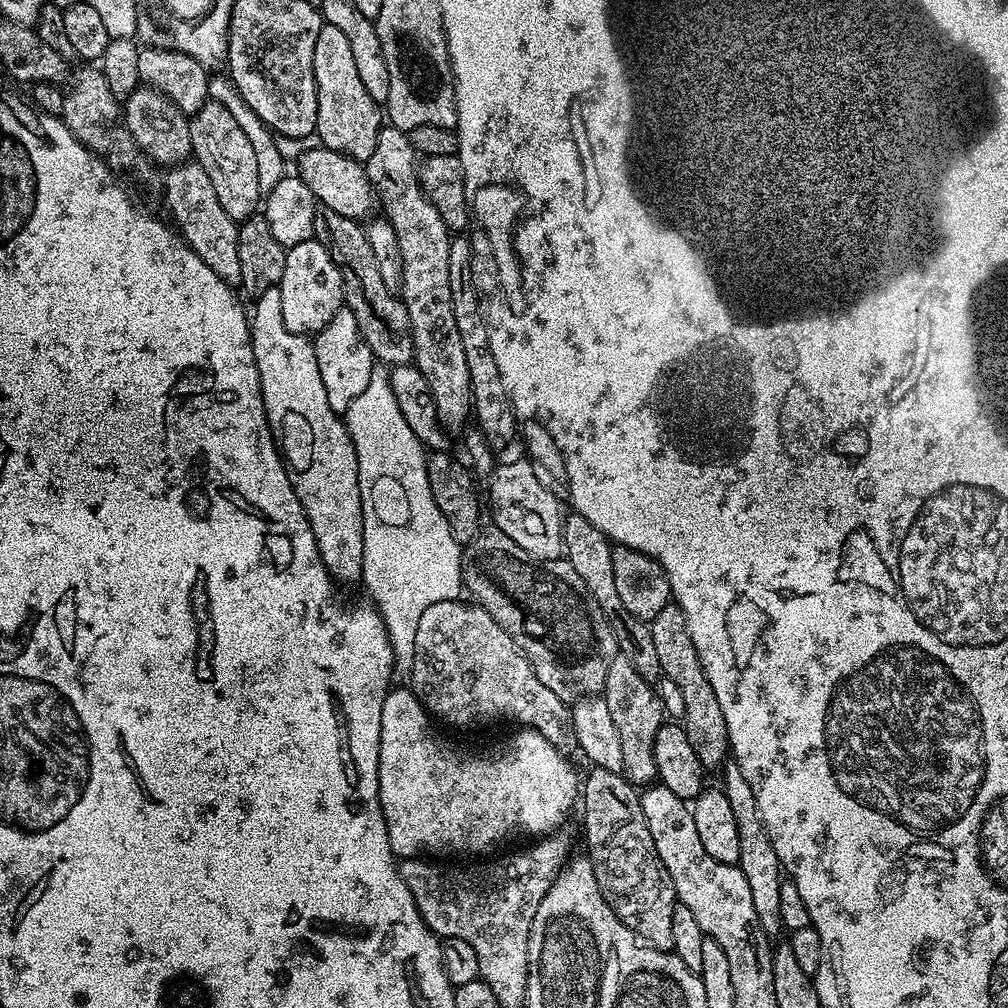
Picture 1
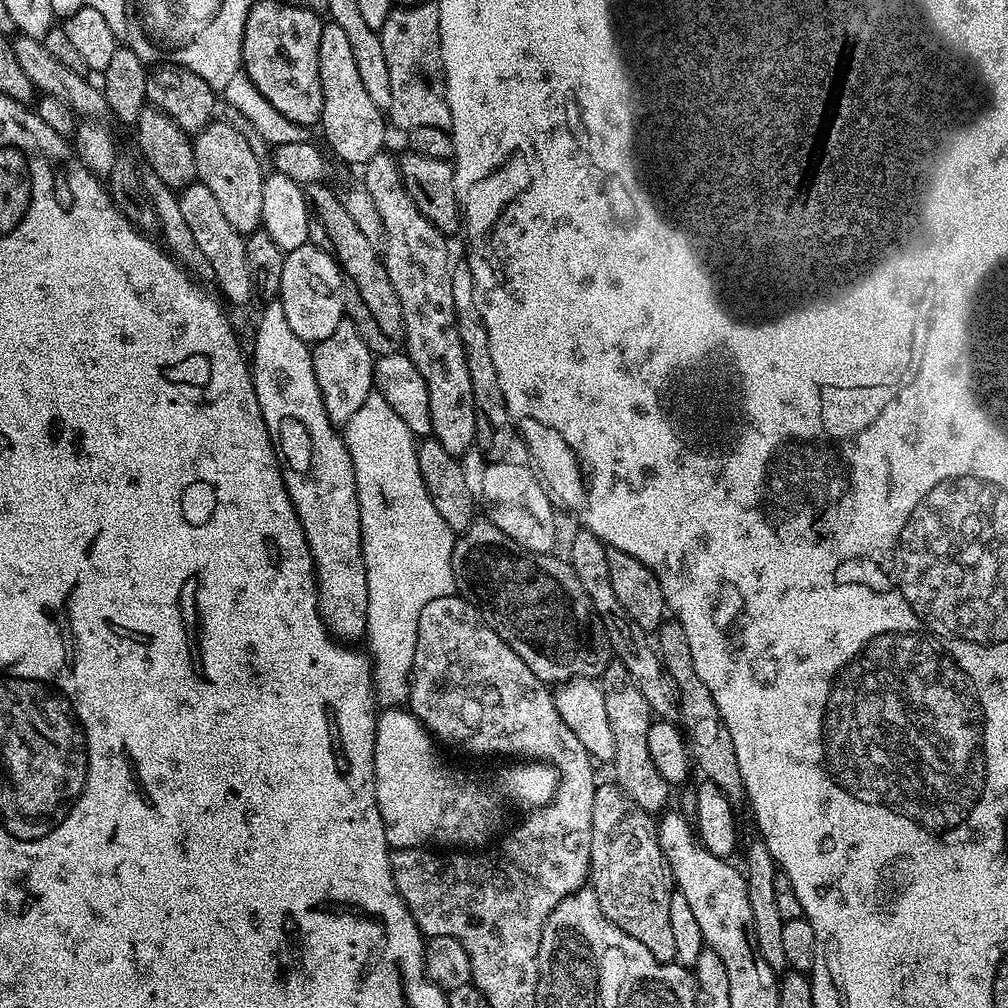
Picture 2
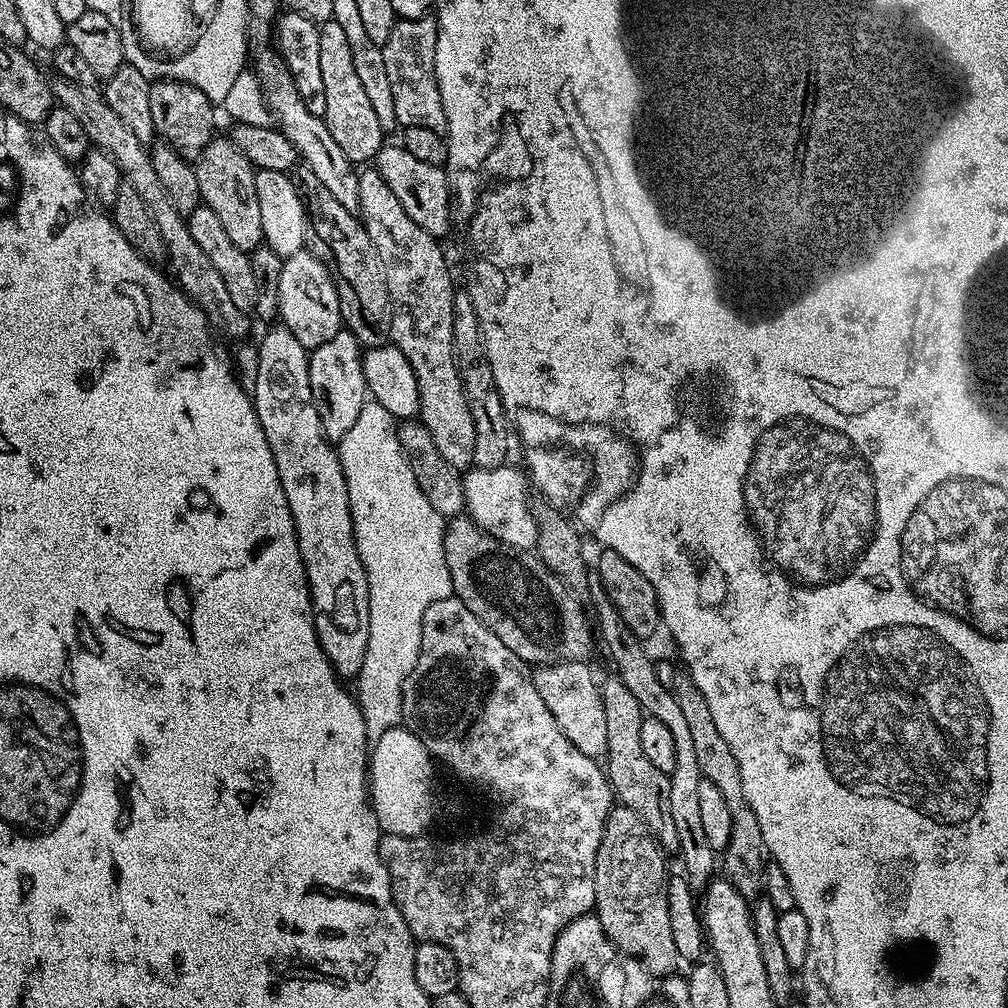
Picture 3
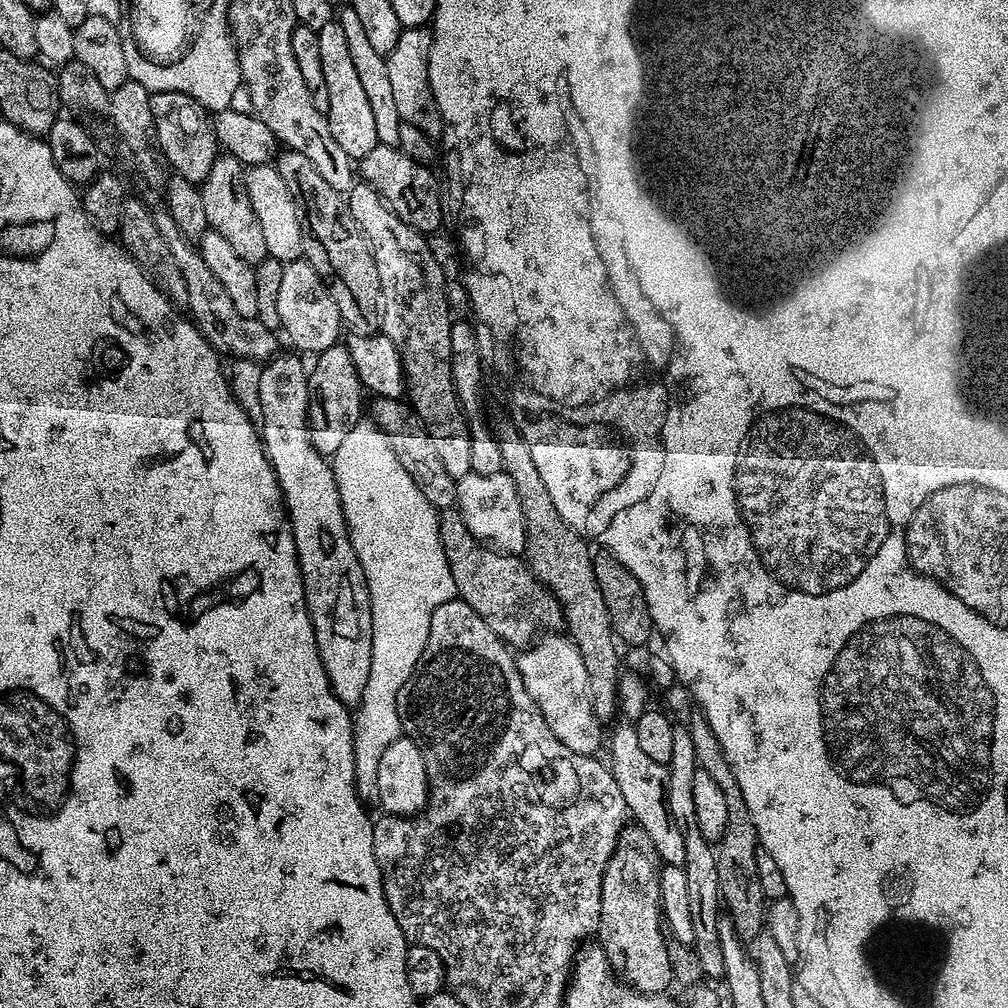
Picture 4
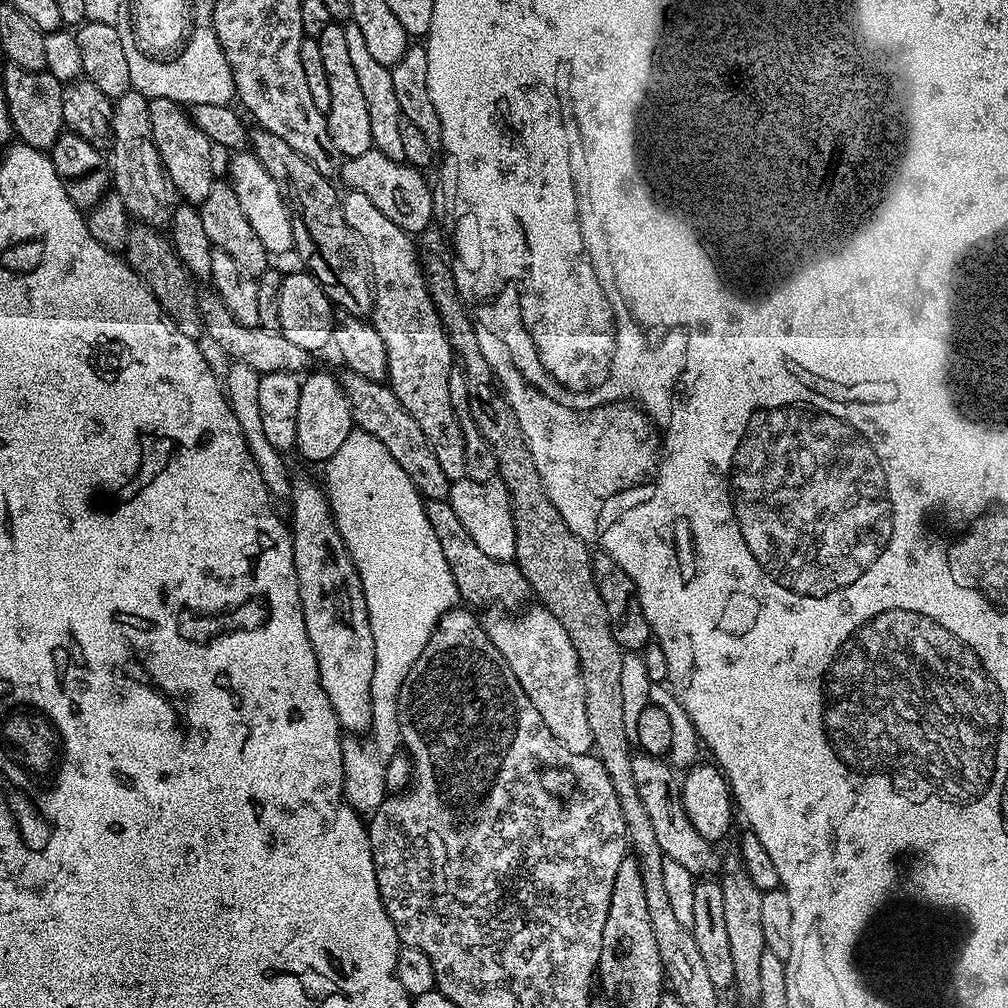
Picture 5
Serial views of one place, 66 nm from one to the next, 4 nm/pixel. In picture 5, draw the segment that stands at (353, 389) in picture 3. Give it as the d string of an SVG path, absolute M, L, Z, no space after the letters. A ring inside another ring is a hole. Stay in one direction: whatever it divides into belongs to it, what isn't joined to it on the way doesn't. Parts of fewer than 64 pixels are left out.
M311 372L300 380L295 451L300 452L302 459L320 466L334 458L334 454L338 454L342 442L346 442L346 438L354 430L354 421L343 383L337 377L335 380L328 372Z

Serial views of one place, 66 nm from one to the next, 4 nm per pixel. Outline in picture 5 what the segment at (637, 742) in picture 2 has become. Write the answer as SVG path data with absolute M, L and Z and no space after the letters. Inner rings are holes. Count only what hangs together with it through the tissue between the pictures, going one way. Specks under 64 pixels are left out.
M636 754L632 757L632 769L634 786L638 786L642 806L646 806L650 826L654 826L654 835L658 838L658 846L665 857L682 862L682 866L686 866L686 870L694 874L719 873L722 867L721 853L712 849L715 848L713 841L702 838L702 834L698 834L698 830L690 826L690 818L686 818L686 810L680 797L680 780L671 763L654 756Z

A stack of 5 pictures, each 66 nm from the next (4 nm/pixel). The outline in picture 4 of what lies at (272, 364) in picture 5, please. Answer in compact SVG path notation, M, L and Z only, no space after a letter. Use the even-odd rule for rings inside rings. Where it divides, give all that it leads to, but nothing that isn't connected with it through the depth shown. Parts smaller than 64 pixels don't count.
M160 206L160 209L157 207L152 217L154 226L158 226L158 234L166 238L166 246L170 246L170 255L174 257L174 263L182 273L183 280L186 281L187 315L206 338L208 345L221 354L229 352L229 357L237 360L267 362L277 355L277 333L271 328L262 326L262 322L258 322L256 317L243 316L238 314L238 310L234 310L234 302L230 302L230 294L226 294L226 286L222 286L222 282L214 278L214 273L211 272L210 266L206 266L206 258L202 258L199 247L178 230L167 207Z

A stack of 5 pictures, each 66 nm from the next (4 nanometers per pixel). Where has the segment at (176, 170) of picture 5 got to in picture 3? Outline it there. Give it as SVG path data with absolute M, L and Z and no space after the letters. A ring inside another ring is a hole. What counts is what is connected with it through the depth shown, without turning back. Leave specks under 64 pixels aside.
M181 80L151 81L149 94L155 135L163 143L169 144L183 160L199 160L202 150L206 150L217 131L216 120L212 117L213 101L208 100L198 86L190 86Z

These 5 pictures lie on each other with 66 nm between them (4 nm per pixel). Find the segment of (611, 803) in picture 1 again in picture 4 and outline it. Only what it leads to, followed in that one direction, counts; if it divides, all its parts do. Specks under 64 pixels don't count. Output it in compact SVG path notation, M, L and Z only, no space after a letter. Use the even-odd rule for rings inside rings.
M628 826L620 833L618 842L614 846L614 854L606 864L602 878L602 910L598 943L606 954L610 966L616 971L617 977L639 992L667 993L668 987L674 984L672 963L668 953L670 940L666 935L666 925L660 910L661 867L660 855L654 850L654 842L650 842L646 830L638 826Z

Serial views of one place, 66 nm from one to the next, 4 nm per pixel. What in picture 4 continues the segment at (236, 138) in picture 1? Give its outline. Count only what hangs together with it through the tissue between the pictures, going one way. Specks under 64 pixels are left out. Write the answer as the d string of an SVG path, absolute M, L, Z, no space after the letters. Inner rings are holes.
M227 154L217 155L216 161L210 166L210 172L198 187L209 229L222 234L222 238L230 242L230 247L238 253L242 262L255 266L269 259L269 255L266 250L266 237L258 223L258 214L254 214L254 206L250 206L250 194L244 181L245 171L245 165L240 164L238 158Z

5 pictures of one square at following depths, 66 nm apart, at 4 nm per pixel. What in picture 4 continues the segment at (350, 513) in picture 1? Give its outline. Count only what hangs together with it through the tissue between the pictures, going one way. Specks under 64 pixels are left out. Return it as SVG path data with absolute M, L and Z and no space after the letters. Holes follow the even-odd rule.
M277 354L267 361L262 367L262 382L258 385L258 394L262 402L262 418L258 422L258 432L264 441L264 453L268 456L269 462L277 471L276 480L280 483L280 492L284 495L284 507L287 511L289 520L292 521L292 533L294 534L294 546L296 547L296 557L298 558L298 566L302 574L302 586L304 587L304 597L306 598L306 606L310 614L310 622L314 626L314 638L318 646L318 654L322 658L322 666L326 670L326 678L330 682L330 686L334 690L334 694L340 701L349 706L359 705L362 694L366 690L366 682L370 682L370 662L372 661L372 611L370 610L370 594L366 586L366 574L362 570L362 562L358 562L358 554L354 554L354 546L350 542L350 534L346 526L346 518L344 511L340 505L340 495L338 494L338 486L336 485L336 475L331 470L324 472L283 472L283 468L296 468L299 464L304 464L308 459L313 459L312 443L308 437L308 372L306 364L304 364L299 355L283 356Z

